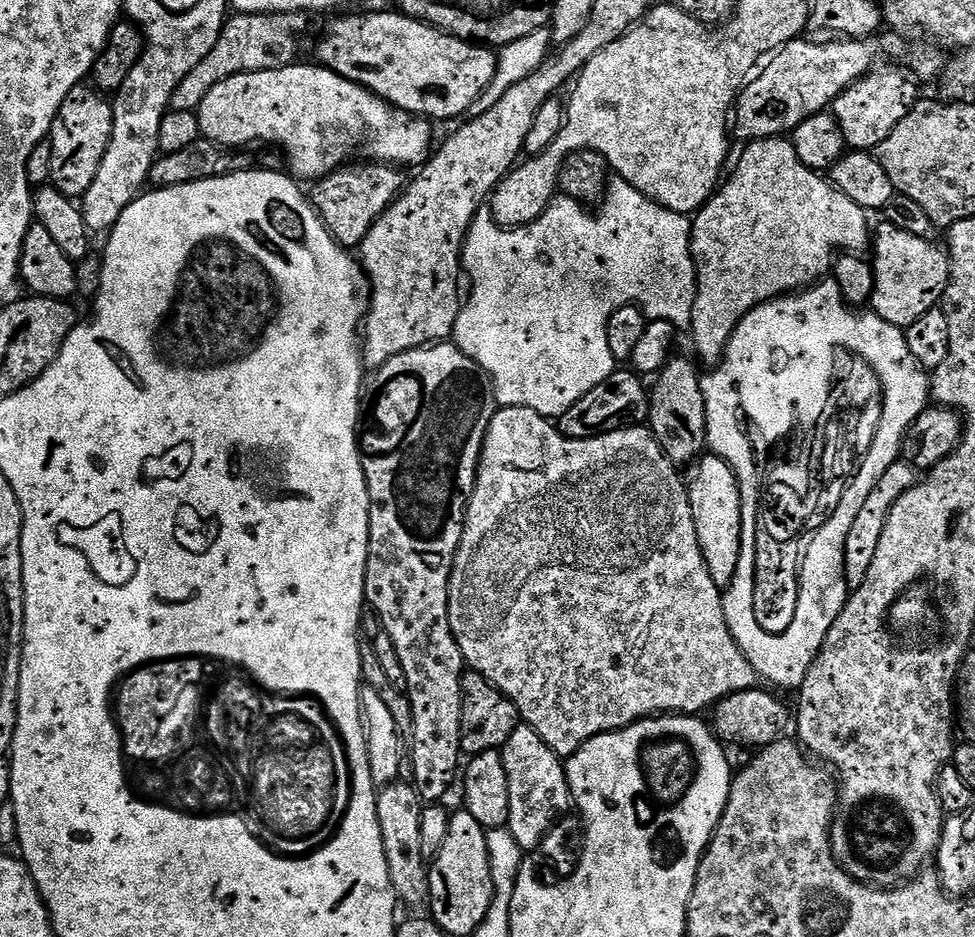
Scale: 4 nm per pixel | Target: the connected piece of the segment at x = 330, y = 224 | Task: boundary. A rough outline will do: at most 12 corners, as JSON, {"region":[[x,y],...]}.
{"region":[[341,166],[311,185],[333,238],[359,249],[404,191],[399,167]]}

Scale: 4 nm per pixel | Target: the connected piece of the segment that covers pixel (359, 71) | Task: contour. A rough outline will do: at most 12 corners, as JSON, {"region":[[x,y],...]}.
{"region":[[399,10],[334,21],[315,59],[429,122],[471,113],[497,53]]}

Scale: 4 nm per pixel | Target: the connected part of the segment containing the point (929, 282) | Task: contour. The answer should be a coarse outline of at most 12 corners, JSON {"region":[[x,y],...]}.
{"region":[[875,225],[871,311],[907,330],[943,301],[939,243]]}

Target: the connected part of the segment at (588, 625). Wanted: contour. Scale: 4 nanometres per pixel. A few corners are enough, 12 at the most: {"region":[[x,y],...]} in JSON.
{"region":[[647,427],[486,430],[465,665],[562,758],[757,687]]}

